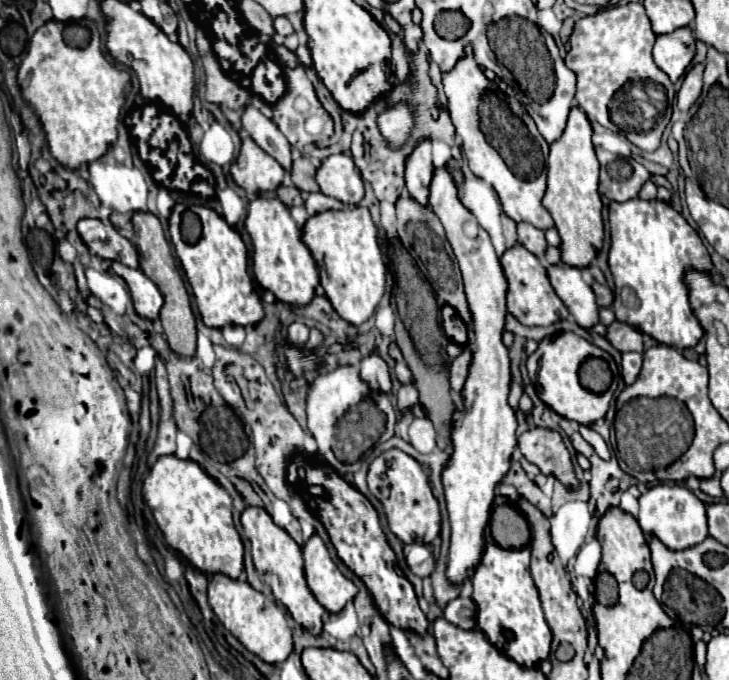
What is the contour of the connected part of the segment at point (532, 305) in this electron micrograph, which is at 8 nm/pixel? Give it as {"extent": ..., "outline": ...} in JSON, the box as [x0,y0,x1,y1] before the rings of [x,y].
{"extent":[500,244,568,326],"outline":[[[516,244],[500,256],[500,264],[502,264],[504,276],[508,280],[508,294],[506,294],[508,312],[518,322],[522,322],[524,326],[550,326],[554,322],[568,318],[568,308],[556,296],[556,292],[548,280],[546,268],[540,264],[540,260],[536,256],[532,256],[532,252],[528,252],[524,246]]]}

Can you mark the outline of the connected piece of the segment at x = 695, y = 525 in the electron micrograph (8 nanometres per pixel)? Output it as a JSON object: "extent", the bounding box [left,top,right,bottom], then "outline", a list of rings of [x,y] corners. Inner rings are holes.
{"extent":[638,484,708,550],"outline":[[[656,484],[648,488],[639,497],[638,524],[646,536],[656,536],[660,542],[668,548],[674,550],[684,550],[700,544],[708,536],[708,524],[706,524],[706,506],[704,502],[698,506],[692,506],[692,498],[696,498],[688,488],[676,486],[676,484]]]}

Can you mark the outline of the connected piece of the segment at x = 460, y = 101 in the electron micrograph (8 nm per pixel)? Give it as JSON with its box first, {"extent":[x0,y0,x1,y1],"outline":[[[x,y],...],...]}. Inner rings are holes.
{"extent":[442,48,554,230],"outline":[[[464,48],[464,56],[454,64],[452,70],[442,72],[442,84],[444,84],[444,94],[448,98],[448,112],[450,112],[454,128],[456,128],[456,136],[462,142],[462,152],[468,158],[470,170],[478,178],[482,178],[482,180],[486,180],[486,182],[490,182],[494,186],[494,190],[496,190],[496,194],[500,198],[504,214],[510,216],[514,222],[530,222],[530,224],[534,224],[540,230],[552,228],[554,220],[548,214],[548,210],[542,206],[542,196],[544,196],[544,190],[546,190],[546,176],[544,176],[544,172],[536,180],[532,180],[532,182],[516,178],[508,170],[504,160],[500,158],[500,154],[486,142],[484,134],[478,128],[478,102],[482,98],[482,92],[492,88],[492,82],[484,76],[482,68],[474,62],[474,56],[472,56],[470,48]]]}

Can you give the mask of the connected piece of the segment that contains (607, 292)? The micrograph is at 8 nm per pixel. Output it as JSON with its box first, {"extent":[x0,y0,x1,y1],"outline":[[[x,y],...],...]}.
{"extent":[592,284,614,308],"outline":[[[592,284],[592,290],[596,294],[596,300],[598,300],[598,306],[606,306],[610,308],[612,306],[612,300],[614,300],[614,294],[608,286],[602,286],[602,284]]]}

